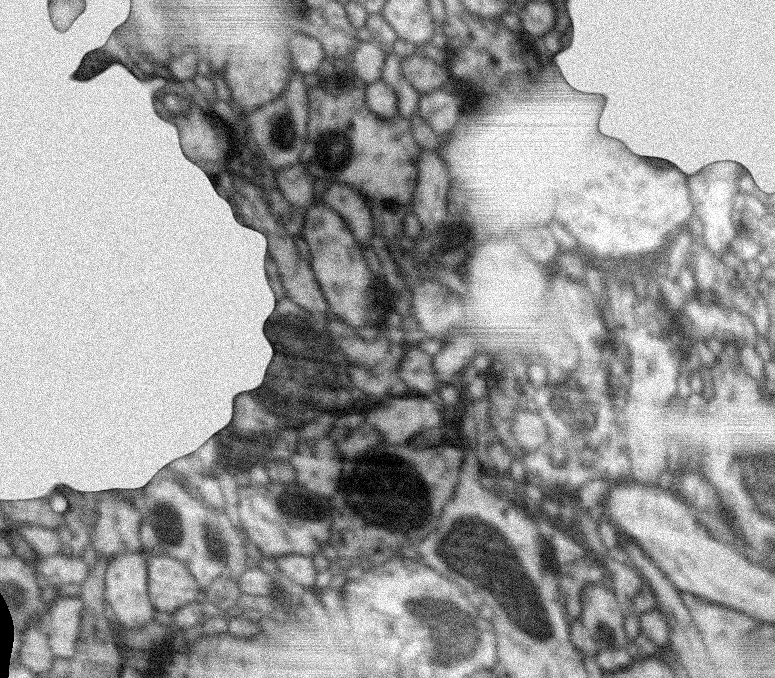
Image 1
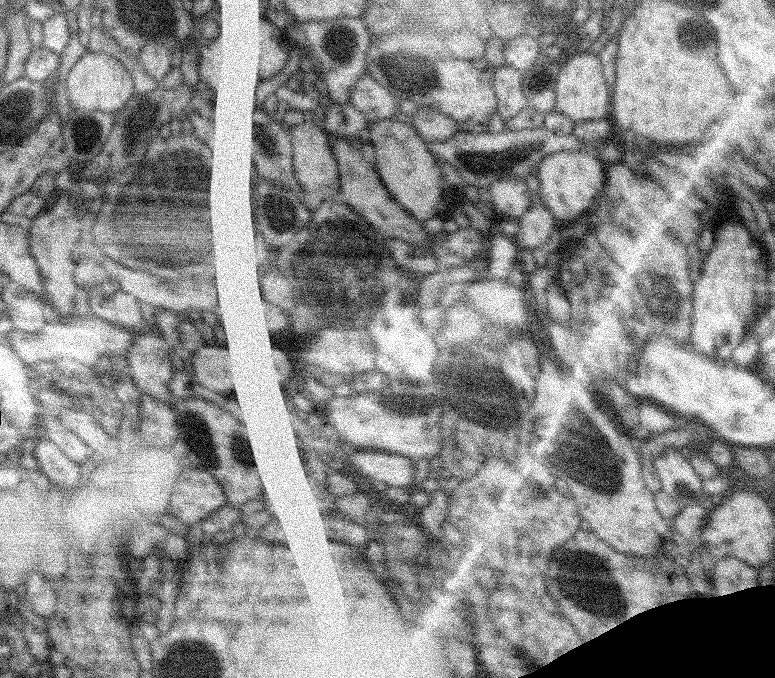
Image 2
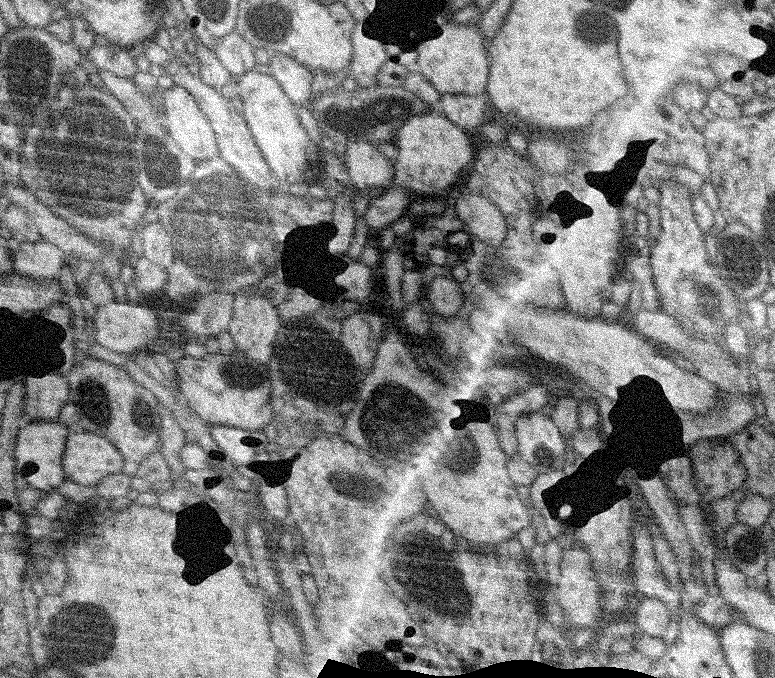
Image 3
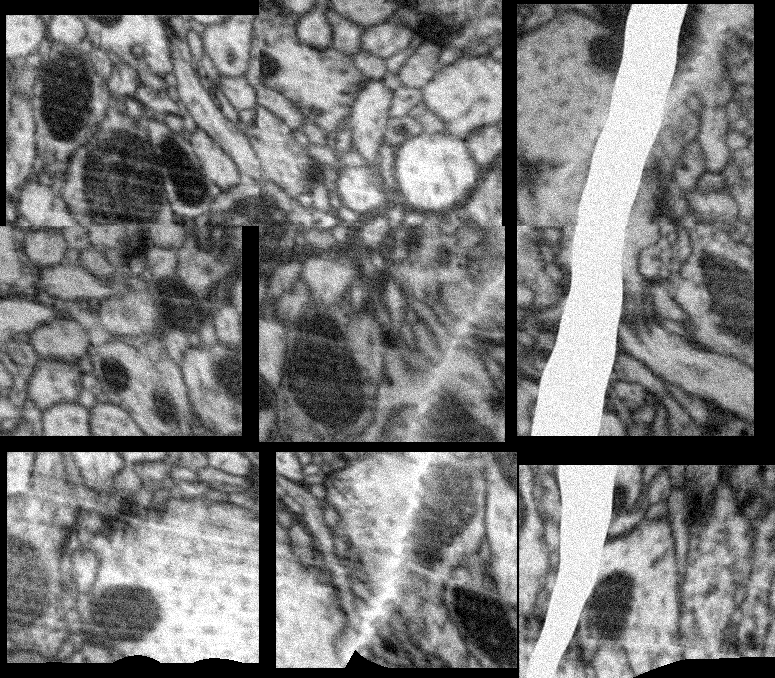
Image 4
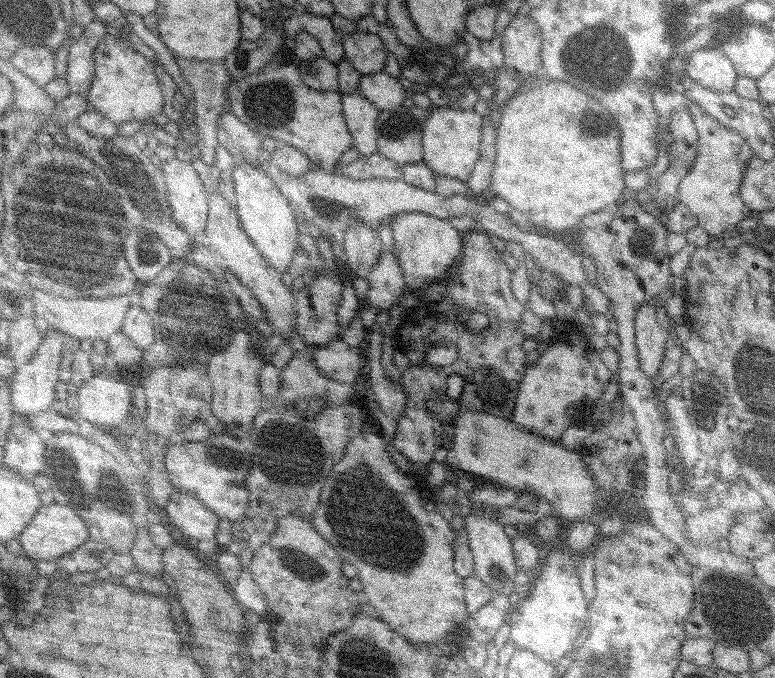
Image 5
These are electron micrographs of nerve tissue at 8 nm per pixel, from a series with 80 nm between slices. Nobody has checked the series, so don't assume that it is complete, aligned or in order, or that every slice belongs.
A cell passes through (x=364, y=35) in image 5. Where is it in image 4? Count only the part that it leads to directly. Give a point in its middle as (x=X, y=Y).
(x=371, y=11)

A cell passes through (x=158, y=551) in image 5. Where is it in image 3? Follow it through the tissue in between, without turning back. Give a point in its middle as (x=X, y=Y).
(x=174, y=441)

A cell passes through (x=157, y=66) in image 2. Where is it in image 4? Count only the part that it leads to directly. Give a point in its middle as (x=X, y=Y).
(x=66, y=26)

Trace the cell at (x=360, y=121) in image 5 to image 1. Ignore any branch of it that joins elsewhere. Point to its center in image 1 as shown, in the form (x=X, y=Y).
(x=431, y=201)

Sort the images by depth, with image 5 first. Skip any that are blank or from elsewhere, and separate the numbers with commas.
5, 2, 3, 1, 4

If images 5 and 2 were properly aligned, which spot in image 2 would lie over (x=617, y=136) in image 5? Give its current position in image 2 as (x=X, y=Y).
(x=719, y=36)

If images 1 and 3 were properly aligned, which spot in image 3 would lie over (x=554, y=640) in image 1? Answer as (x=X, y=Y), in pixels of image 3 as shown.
(x=490, y=478)

